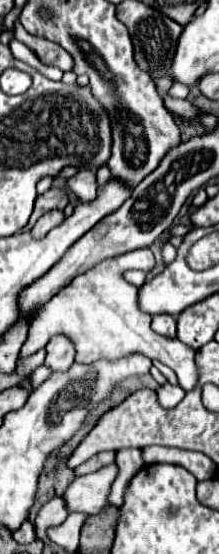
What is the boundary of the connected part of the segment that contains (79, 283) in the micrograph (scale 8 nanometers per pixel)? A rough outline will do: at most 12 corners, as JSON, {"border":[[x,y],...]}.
{"border":[[150,249],[106,259],[26,311],[20,357],[66,335],[76,363],[142,353],[196,387],[194,351],[152,331],[128,269]]}

